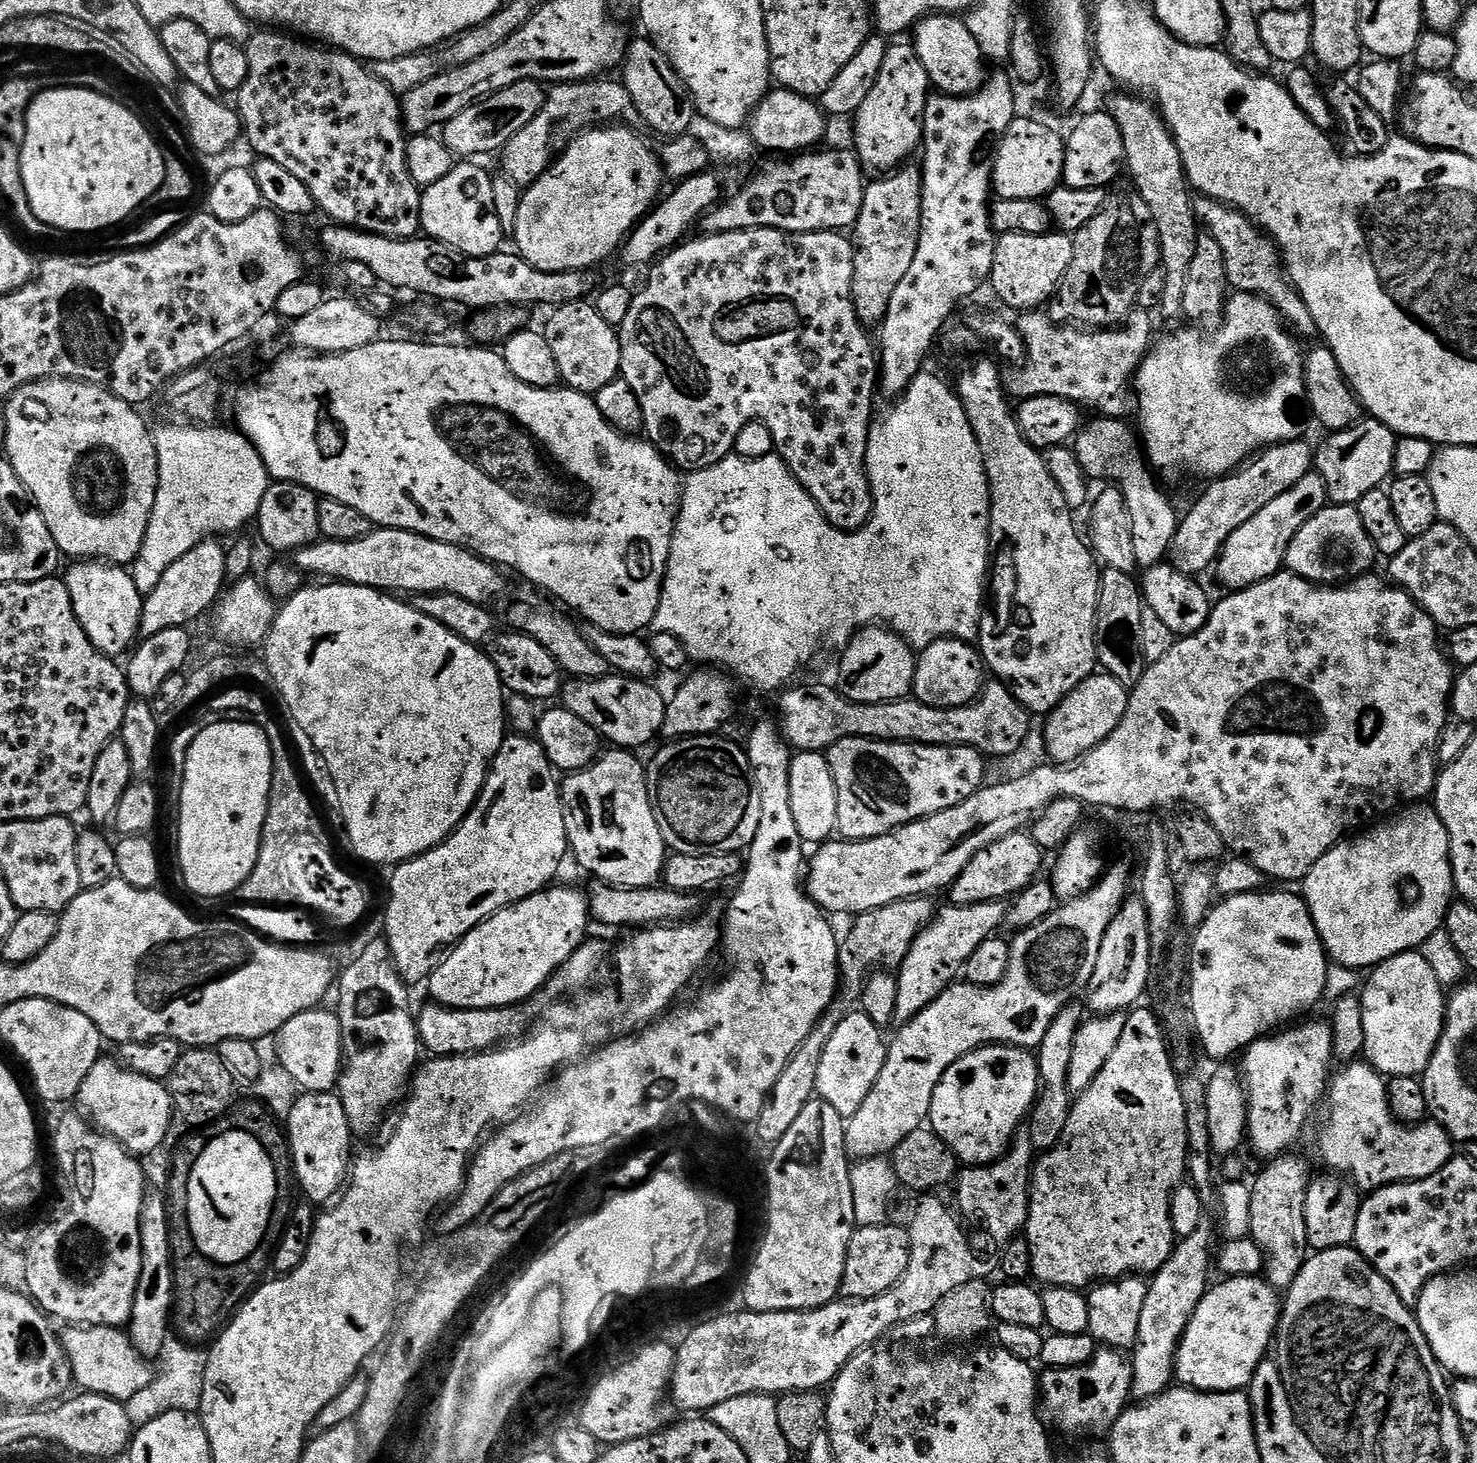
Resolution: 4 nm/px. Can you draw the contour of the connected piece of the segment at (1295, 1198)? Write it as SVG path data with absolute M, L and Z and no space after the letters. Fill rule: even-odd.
M1285 1154L1267 1161L1268 1164L1256 1176L1256 1181L1251 1181L1250 1187L1250 1232L1252 1240L1262 1250L1264 1255L1264 1269L1262 1271L1263 1279L1267 1281L1269 1287L1273 1290L1287 1290L1294 1282L1294 1278L1298 1278L1298 1270L1302 1270L1305 1260L1310 1255L1308 1247L1308 1231L1306 1230L1306 1194L1308 1193L1308 1185L1310 1183L1310 1175L1308 1176L1308 1164L1300 1156L1292 1156L1293 1154Z

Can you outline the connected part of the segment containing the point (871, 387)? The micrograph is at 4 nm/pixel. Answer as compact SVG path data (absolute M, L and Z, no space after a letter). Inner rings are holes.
M751 228L746 231L730 231L723 232L722 234L700 234L697 240L689 239L687 242L681 243L651 265L650 271L652 273L649 274L648 281L644 284L644 289L641 292L637 291L633 295L630 314L626 314L626 322L619 325L618 331L620 333L620 349L622 350L620 376L626 382L630 382L630 390L634 390L634 394L638 394L638 402L642 402L642 418L644 419L643 435L677 469L683 470L685 473L697 472L703 468L708 468L712 464L717 464L720 460L724 460L735 449L738 430L742 430L742 426L746 426L751 420L757 420L758 423L766 426L766 430L770 430L770 438L774 438L775 455L779 456L780 461L788 467L790 474L794 474L794 478L806 490L806 494L810 494L810 498L814 498L814 502L818 506L820 513L838 530L842 530L843 532L857 532L872 517L872 487L868 481L868 469L864 467L864 459L868 453L868 430L874 423L872 399L878 396L876 385L878 380L878 352L874 347L873 337L872 340L868 337L871 336L869 329L861 324L858 314L854 310L852 282L854 280L854 254L856 250L853 241L849 237L847 239L844 236L847 235L840 232L784 232L776 231L773 228Z

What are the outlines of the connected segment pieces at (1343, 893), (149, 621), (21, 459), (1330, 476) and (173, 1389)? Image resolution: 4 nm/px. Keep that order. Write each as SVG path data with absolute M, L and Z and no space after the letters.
M1417 802L1411 806L1405 806L1399 809L1395 814L1373 823L1367 830L1353 835L1351 839L1345 838L1341 840L1340 843L1335 844L1334 847L1308 871L1307 876L1305 876L1302 881L1302 887L1304 887L1304 889L1302 889L1302 895L1308 902L1308 909L1314 918L1314 926L1318 930L1320 941L1324 944L1324 951L1328 953L1329 961L1331 961L1332 964L1341 964L1344 968L1371 970L1375 968L1376 965L1386 962L1398 954L1419 949L1435 931L1442 928L1444 915L1448 913L1448 906L1453 903L1454 900L1452 851L1450 850L1446 826L1431 803Z
M209 538L194 546L190 554L182 554L166 574L162 574L158 586L144 596L144 613L140 619L140 636L158 634L171 628L188 628L199 616L213 611L226 588L226 548L219 539Z
M36 380L32 384L24 384L8 397L2 411L6 414L6 442L2 446L6 453L6 459L12 465L12 469L18 474L18 478L24 483L24 488L32 497L36 509L42 514L50 534L54 534L54 542L59 546L65 557L76 560L103 560L117 566L130 566L138 558L142 550L142 542L146 538L146 526L150 522L150 514L154 510L154 498L158 488L158 456L156 447L152 441L153 429L148 429L148 424L139 416L133 405L127 404L122 398L118 398L107 387L99 384L87 384L84 380Z
M1361 419L1353 428L1333 432L1327 439L1321 448L1315 449L1314 470L1320 475L1331 503L1356 505L1365 494L1381 487L1393 475L1394 446L1398 437L1380 420Z
M169 1336L163 1343L163 1349L159 1354L161 1361L165 1360L164 1372L155 1375L151 1385L134 1398L125 1403L127 1414L135 1427L145 1425L164 1413L190 1412L195 1413L200 1409L201 1394L204 1389L205 1366L207 1364L207 1353L198 1351L193 1345L182 1341L179 1337Z

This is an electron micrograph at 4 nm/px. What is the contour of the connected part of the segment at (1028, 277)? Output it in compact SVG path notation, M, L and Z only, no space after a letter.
M1050 230L1046 234L1022 234L1011 232L1000 236L994 250L994 266L990 277L990 288L1008 308L1017 308L1023 314L1043 309L1048 299L1055 297L1060 283L1070 270L1074 258L1072 236L1059 230Z

